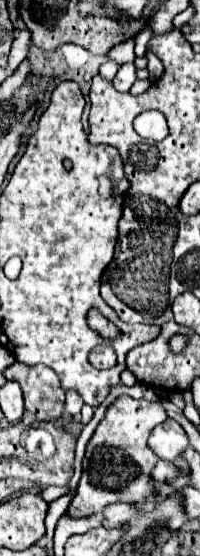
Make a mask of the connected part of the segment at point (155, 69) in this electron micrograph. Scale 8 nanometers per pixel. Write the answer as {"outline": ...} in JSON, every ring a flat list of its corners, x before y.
{"outline":[[147,52,147,58,149,58,149,80,151,82,155,82,155,80,159,80,161,78,161,72,163,72,163,68,161,68,161,60,157,58,157,56,153,56,151,52]]}

